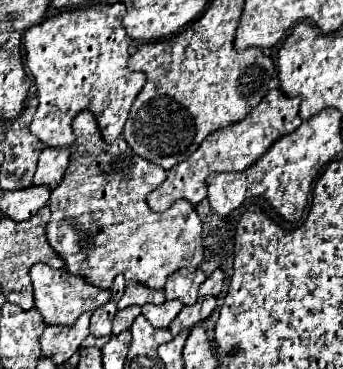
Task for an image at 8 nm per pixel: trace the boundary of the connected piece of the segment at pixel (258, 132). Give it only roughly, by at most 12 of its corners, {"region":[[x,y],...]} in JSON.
{"region":[[270,90],[210,134],[148,194],[152,210],[206,198],[206,176],[242,172],[296,130],[300,96]]}

